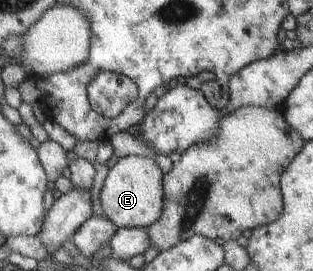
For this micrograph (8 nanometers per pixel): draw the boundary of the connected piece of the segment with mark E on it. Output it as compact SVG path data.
M148 156L120 158L110 170L106 186L101 193L104 215L120 228L152 228L164 216L166 175L155 158Z

